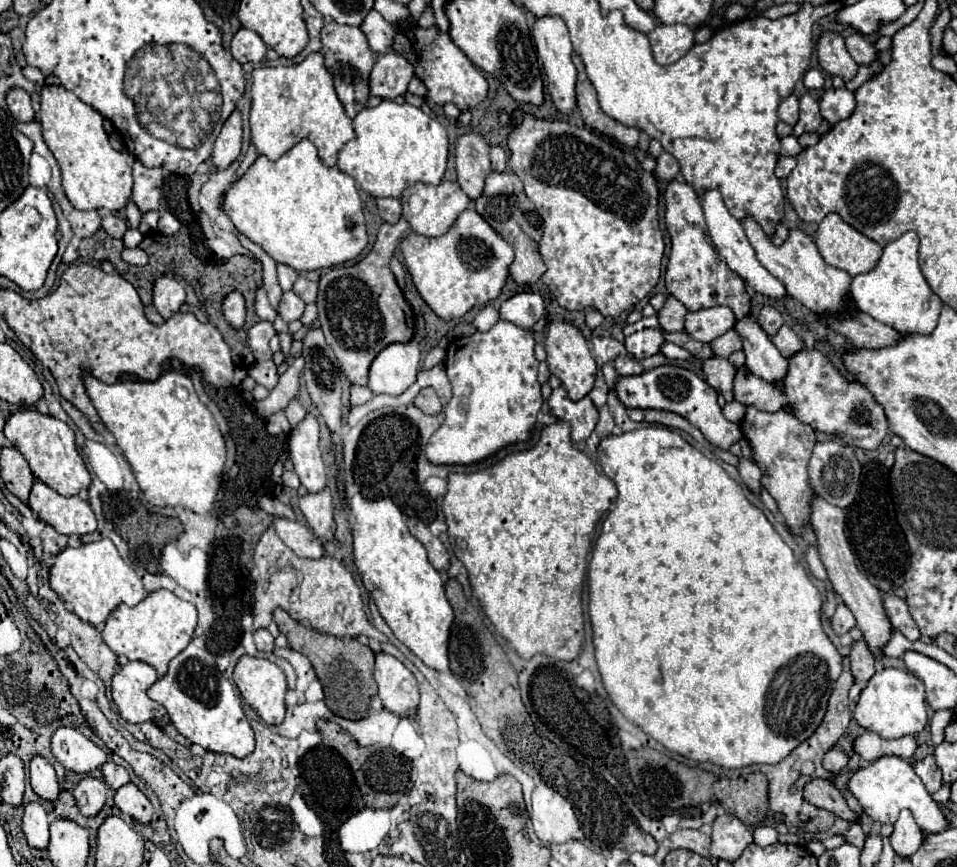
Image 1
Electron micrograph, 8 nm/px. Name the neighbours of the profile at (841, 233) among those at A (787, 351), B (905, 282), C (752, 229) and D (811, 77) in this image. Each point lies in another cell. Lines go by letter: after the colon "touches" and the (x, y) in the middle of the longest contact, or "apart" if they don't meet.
A: apart
B: touches (873, 266)
C: touches (828, 263)
D: apart

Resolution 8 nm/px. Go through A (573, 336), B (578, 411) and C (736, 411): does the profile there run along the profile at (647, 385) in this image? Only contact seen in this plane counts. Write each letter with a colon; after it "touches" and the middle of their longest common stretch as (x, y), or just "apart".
A: apart
B: apart
C: touches (727, 418)

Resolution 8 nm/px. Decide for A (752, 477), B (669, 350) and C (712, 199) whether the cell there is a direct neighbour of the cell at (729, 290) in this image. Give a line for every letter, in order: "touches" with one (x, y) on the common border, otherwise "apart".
A: apart
B: apart
C: touches (713, 244)

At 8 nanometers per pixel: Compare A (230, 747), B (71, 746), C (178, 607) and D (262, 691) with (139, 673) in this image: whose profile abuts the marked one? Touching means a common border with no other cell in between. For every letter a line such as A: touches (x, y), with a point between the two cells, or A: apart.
A: touches (155, 700)
B: apart
C: touches (148, 664)
D: apart

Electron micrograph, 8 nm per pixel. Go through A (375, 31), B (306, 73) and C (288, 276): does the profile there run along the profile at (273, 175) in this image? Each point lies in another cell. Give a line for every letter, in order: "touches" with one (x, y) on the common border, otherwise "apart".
A: apart
B: touches (296, 144)
C: touches (290, 266)

